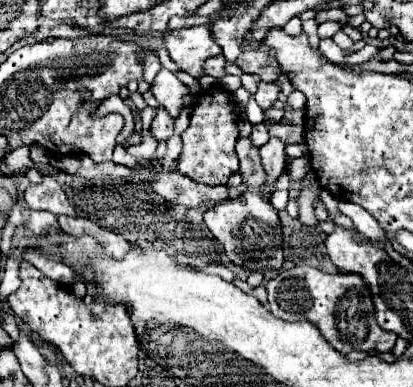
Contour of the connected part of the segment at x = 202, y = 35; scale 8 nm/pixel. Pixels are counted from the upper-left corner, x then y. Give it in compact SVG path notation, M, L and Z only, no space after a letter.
M209 26L167 30L163 34L163 42L171 60L177 62L185 72L189 72L197 80L205 76L203 62L221 54L221 48L213 40Z

